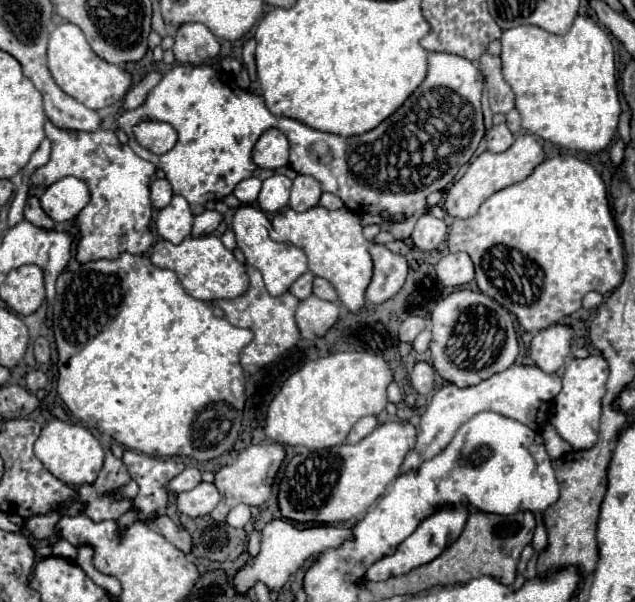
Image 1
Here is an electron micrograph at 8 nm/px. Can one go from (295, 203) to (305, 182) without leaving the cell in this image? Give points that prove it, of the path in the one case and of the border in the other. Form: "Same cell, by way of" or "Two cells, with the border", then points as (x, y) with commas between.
Same cell, by way of (304, 190)

